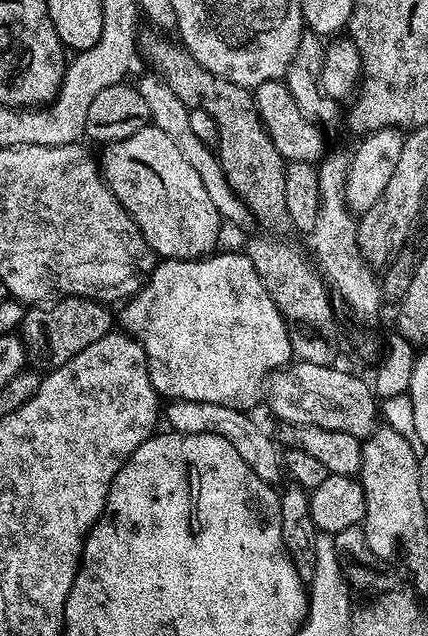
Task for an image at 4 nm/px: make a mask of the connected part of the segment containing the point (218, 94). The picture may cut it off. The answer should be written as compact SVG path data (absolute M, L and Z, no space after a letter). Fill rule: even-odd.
M150 29L139 34L138 47L140 55L151 63L153 74L159 75L170 86L172 93L184 101L191 109L199 107L204 113L216 121L218 141L216 154L224 169L224 177L228 177L228 185L246 203L251 216L268 231L282 231L288 227L286 202L284 201L284 177L287 160L276 153L276 145L272 145L272 137L264 129L254 104L251 88L241 87L227 79L216 77L204 69L186 52L185 47L177 42L169 43L165 34Z

